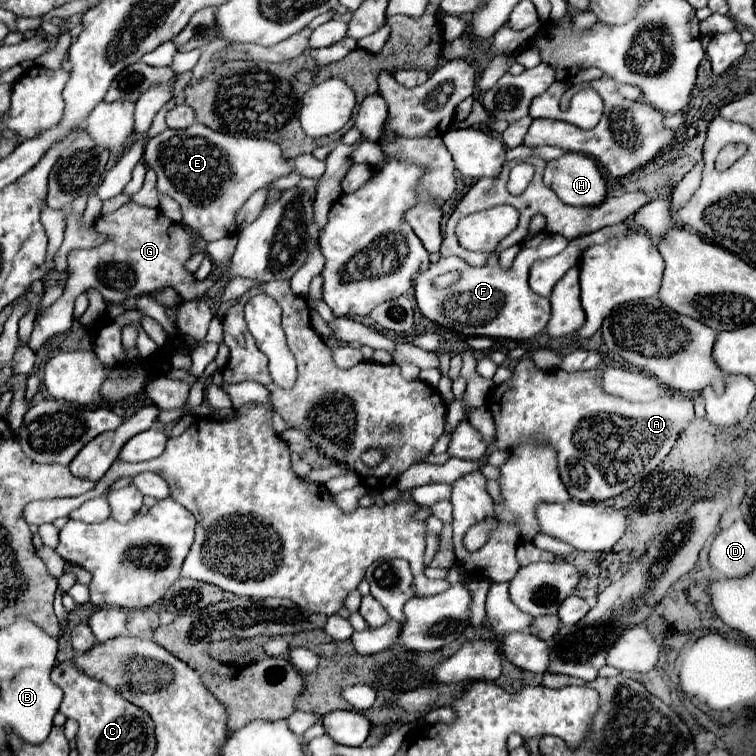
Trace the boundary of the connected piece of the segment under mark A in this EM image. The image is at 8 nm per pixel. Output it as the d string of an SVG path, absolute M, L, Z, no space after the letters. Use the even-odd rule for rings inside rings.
M522 358L512 378L496 386L486 400L496 422L496 438L488 452L512 450L524 442L554 444L560 478L570 496L580 502L614 498L644 480L694 420L694 404L686 396L642 404L606 394L600 388L604 368L606 364L578 372L540 370L530 358Z

